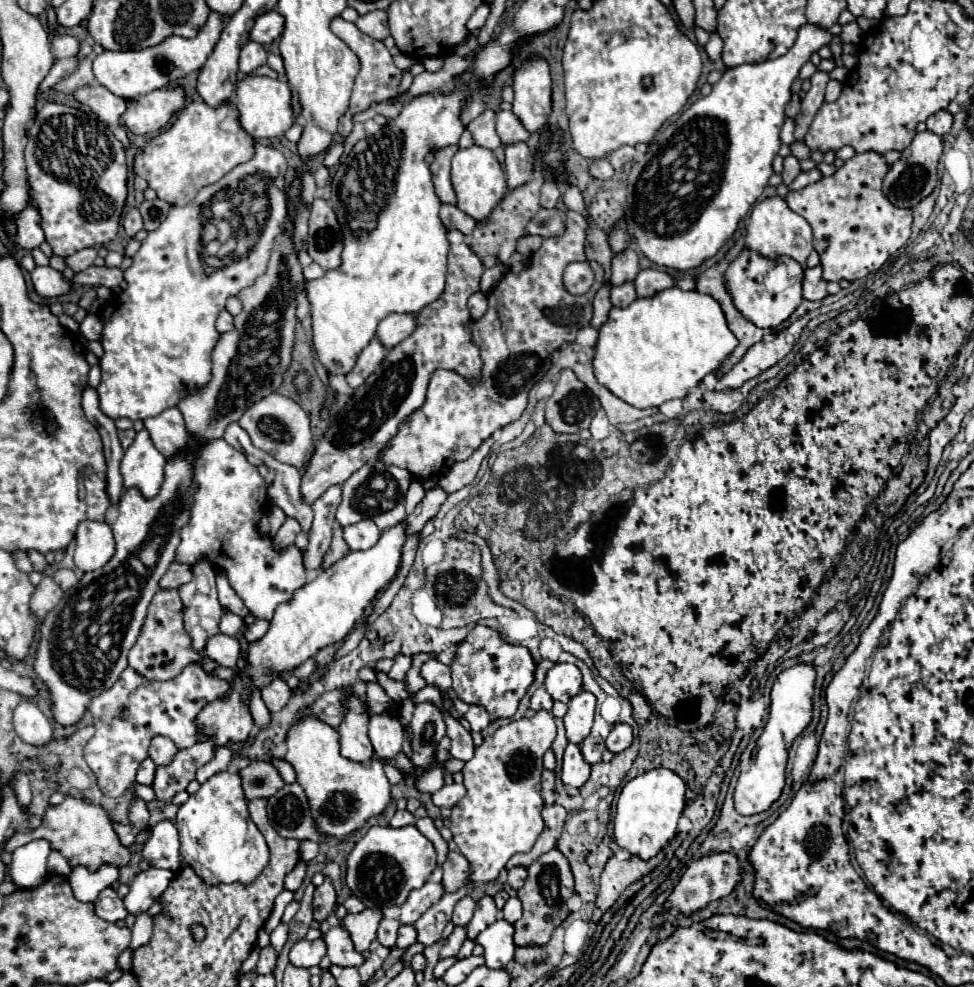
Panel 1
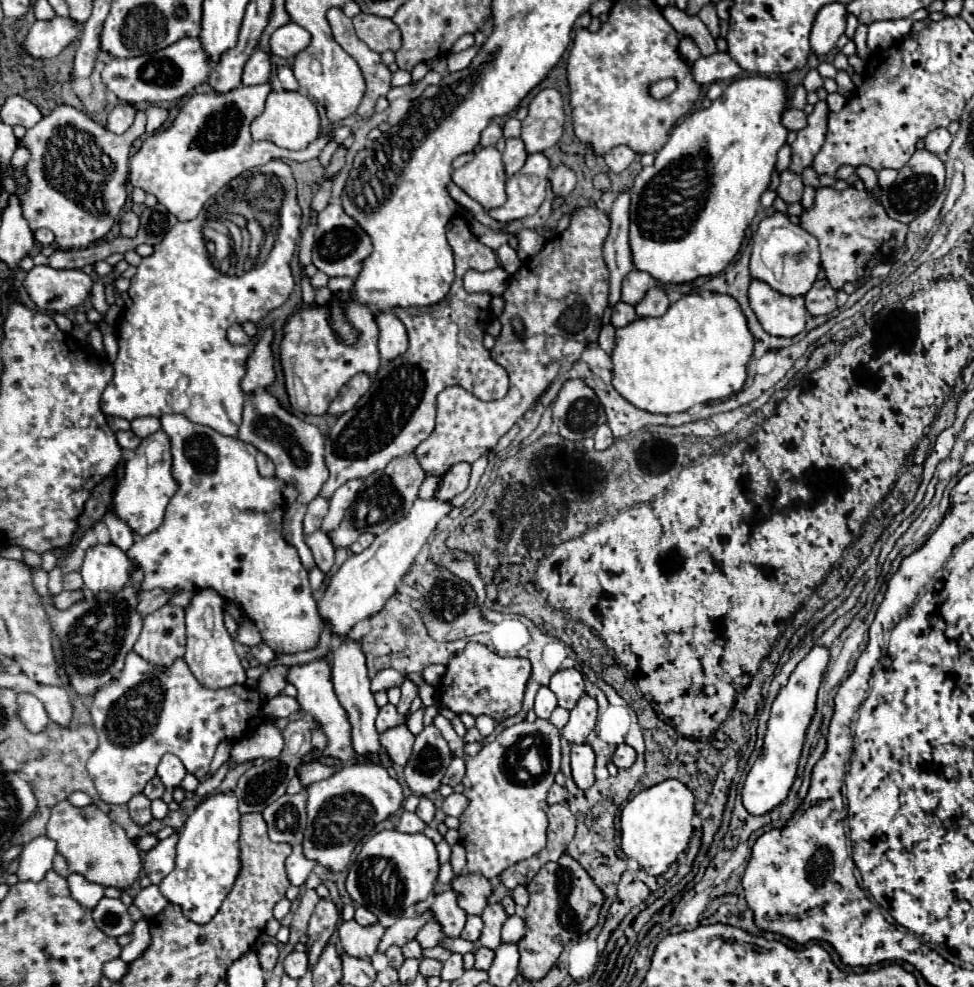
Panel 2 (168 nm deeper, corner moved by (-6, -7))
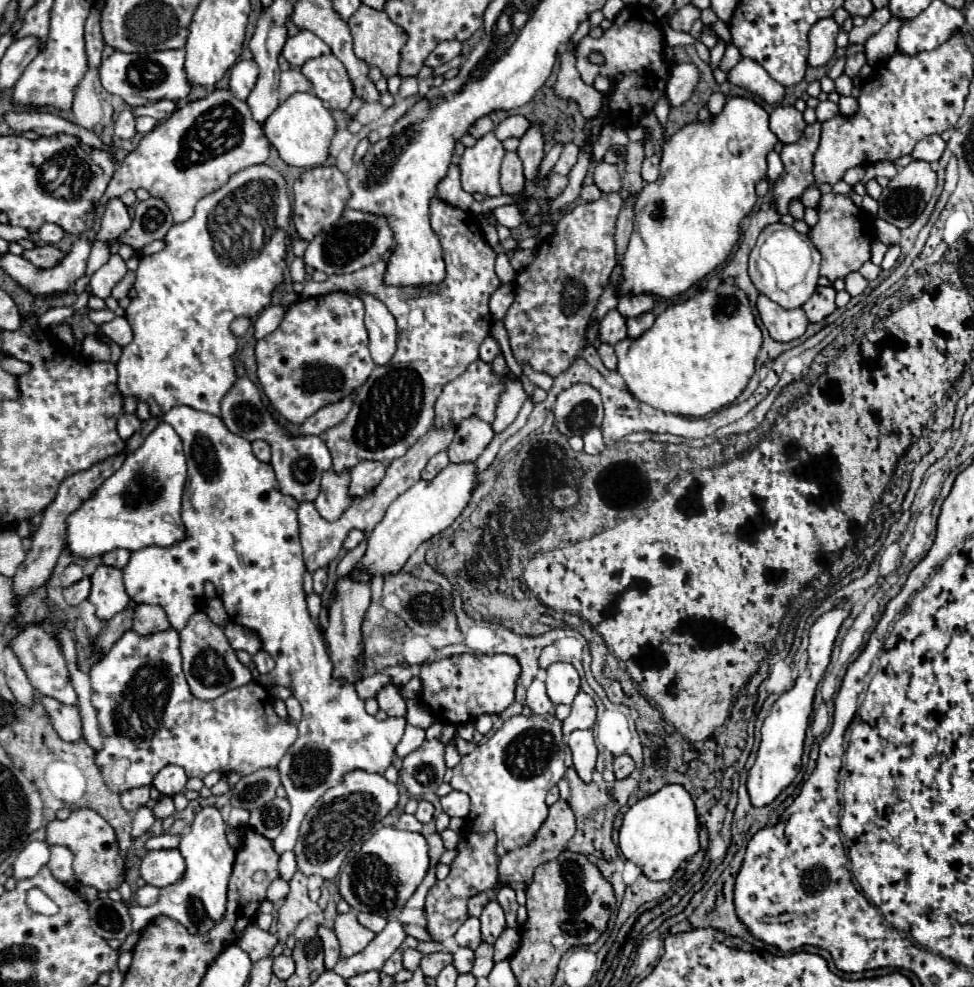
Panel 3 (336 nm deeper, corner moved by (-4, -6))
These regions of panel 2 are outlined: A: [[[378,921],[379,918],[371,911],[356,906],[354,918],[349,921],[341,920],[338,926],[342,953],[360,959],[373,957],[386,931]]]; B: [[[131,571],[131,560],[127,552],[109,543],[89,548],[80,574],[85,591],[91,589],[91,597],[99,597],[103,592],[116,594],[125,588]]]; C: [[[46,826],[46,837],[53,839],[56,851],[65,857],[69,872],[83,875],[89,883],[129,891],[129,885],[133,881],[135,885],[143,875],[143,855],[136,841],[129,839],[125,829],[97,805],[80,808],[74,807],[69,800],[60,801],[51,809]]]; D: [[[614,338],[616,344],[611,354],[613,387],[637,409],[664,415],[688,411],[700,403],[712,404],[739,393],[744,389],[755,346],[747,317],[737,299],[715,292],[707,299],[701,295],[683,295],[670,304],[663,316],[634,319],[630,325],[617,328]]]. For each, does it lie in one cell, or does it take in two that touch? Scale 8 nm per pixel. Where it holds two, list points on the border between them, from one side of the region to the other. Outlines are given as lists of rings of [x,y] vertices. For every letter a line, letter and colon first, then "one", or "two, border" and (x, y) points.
A: two, border (353, 918), (363, 925), (378, 922)
B: one
C: one
D: one

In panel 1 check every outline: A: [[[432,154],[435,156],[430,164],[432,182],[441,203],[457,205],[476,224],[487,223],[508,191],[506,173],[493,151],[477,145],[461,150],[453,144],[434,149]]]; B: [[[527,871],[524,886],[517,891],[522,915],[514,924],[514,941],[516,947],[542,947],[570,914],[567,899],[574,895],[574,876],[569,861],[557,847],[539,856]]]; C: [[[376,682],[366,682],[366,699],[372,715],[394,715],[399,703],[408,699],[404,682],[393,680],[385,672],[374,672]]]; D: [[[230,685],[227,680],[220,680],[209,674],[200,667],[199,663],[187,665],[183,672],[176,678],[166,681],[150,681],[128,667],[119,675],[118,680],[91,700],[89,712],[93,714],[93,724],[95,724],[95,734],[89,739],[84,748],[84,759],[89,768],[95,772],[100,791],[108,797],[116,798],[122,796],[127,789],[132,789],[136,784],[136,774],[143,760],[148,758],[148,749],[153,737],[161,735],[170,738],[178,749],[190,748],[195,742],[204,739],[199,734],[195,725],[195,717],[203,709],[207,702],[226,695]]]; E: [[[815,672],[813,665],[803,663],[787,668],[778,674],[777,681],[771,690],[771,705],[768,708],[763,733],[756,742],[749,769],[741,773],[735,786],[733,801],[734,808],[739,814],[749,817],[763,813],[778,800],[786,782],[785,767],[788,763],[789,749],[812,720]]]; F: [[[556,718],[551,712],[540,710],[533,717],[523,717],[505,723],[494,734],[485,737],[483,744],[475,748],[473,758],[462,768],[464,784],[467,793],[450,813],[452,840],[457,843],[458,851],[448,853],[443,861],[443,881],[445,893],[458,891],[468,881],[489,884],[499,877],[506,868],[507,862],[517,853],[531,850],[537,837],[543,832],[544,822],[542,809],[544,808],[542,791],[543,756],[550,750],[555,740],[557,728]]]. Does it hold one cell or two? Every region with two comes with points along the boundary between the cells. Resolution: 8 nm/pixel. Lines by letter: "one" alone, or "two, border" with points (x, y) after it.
A: two, border (459, 148), (452, 156), (450, 167), (450, 182), (455, 194), (456, 204)
B: one
C: two, border (376, 681), (386, 694), (398, 704)
D: one
E: one
F: two, border (458, 850), (469, 865), (470, 879)

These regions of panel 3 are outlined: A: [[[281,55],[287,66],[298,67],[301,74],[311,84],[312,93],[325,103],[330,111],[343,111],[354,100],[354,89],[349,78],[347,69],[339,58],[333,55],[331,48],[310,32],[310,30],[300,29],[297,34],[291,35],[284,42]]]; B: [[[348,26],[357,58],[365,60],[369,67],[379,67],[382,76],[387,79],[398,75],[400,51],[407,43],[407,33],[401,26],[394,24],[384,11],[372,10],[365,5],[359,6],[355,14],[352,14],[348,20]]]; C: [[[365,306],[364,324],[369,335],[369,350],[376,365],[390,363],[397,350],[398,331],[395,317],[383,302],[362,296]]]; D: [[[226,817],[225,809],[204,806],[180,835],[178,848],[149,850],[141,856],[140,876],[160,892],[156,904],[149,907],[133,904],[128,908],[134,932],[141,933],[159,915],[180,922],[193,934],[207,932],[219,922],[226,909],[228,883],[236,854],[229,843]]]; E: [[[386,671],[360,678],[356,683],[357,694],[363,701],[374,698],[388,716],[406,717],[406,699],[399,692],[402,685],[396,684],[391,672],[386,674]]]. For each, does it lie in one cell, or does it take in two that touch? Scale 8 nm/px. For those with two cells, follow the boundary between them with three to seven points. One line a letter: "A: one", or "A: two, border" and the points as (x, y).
A: two, border (331, 53), (310, 57), (299, 68)
B: one
C: one
D: two, border (178, 848), (183, 861), (182, 873), (174, 882), (159, 888)
E: two, border (398, 689), (393, 684), (385, 685), (376, 694), (375, 698)

